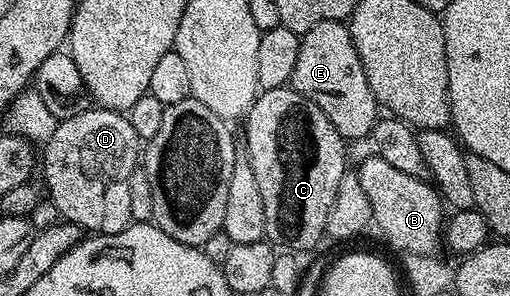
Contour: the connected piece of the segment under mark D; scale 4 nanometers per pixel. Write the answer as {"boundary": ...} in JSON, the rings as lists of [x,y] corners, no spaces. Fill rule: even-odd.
{"boundary":[[[97,106],[91,110],[80,109],[76,114],[57,122],[53,135],[42,147],[42,183],[47,198],[61,220],[78,225],[88,233],[117,235],[133,222],[130,213],[130,177],[138,170],[142,159],[142,140],[134,131],[127,114],[105,111],[103,107]]]}

